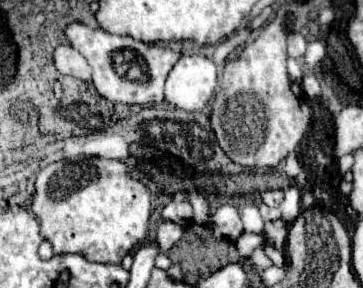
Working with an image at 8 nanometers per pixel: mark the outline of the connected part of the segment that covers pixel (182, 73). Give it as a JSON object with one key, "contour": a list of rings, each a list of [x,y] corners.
{"contour":[[[183,55],[167,77],[165,101],[185,111],[199,111],[213,97],[215,85],[217,67],[209,57]]]}

